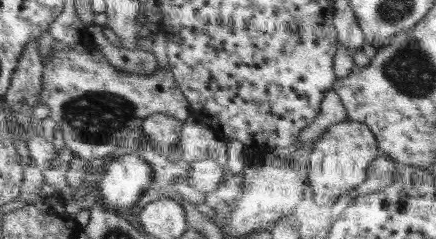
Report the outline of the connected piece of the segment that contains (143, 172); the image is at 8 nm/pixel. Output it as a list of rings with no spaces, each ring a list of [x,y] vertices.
[[[133,152],[111,159],[97,189],[101,191],[100,200],[109,210],[123,210],[123,208],[127,210],[139,201],[139,197],[151,186],[151,182],[153,182],[151,166],[137,152]]]

